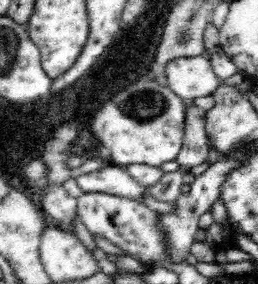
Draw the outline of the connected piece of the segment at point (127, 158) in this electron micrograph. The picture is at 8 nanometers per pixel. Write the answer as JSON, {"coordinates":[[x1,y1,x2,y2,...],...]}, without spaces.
{"coordinates":[[148,76,142,77,96,112,92,120,92,134,110,150,113,166,160,167,166,162,175,162,184,146,187,106,187,101,177,96,168,86,160,86]]}

